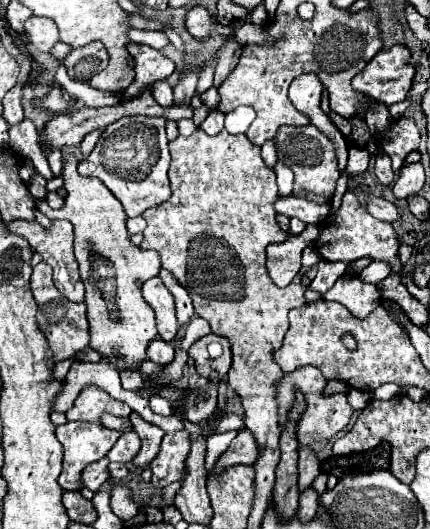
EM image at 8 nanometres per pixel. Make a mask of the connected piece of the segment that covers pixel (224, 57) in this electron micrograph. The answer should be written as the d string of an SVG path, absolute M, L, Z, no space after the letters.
M230 41L220 49L218 65L216 65L216 73L214 73L216 87L232 73L232 67L236 67L236 55L240 55L240 43L236 43L236 41Z

